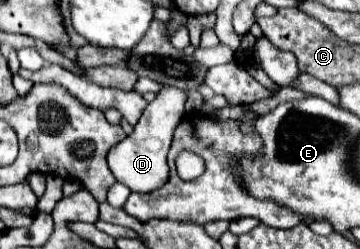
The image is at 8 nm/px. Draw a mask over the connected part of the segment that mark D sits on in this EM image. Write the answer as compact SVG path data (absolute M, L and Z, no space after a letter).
M162 87L152 103L144 109L138 125L134 127L134 133L128 135L122 143L110 149L108 153L108 167L116 181L126 185L134 193L148 193L156 191L166 183L170 177L170 169L166 163L166 155L172 143L174 127L180 123L184 117L184 103L186 103L186 93L178 91L178 87Z

